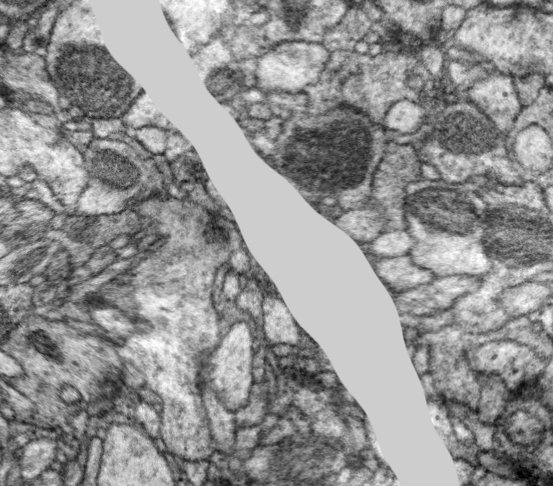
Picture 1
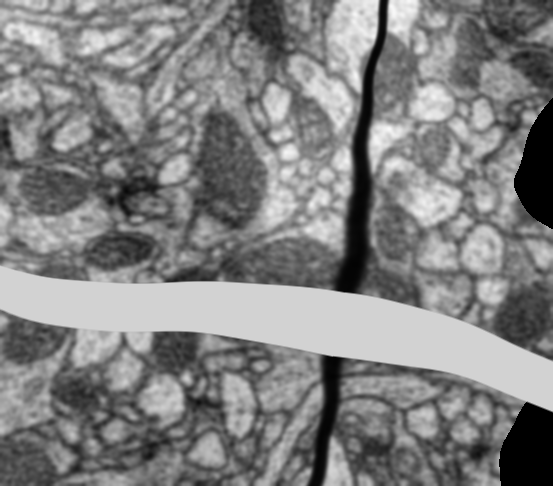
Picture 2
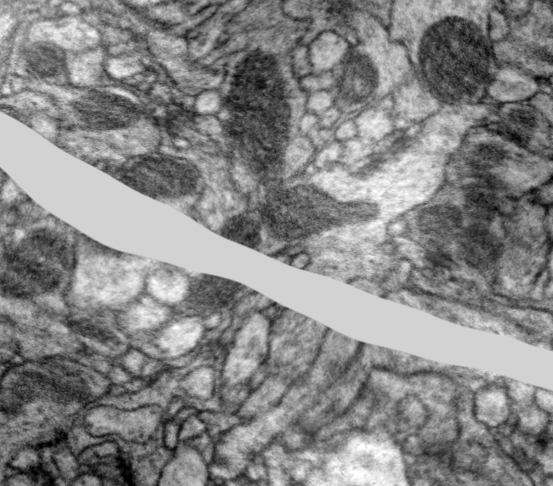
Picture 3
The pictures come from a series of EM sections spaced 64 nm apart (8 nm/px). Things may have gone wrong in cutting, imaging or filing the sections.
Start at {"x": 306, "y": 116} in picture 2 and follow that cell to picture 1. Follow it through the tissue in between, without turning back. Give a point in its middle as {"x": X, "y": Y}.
{"x": 209, "y": 76}

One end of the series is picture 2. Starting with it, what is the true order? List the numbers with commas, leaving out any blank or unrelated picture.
2, 3, 1

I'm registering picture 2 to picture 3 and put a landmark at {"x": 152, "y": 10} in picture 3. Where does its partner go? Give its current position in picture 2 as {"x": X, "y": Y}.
{"x": 99, "y": 57}

